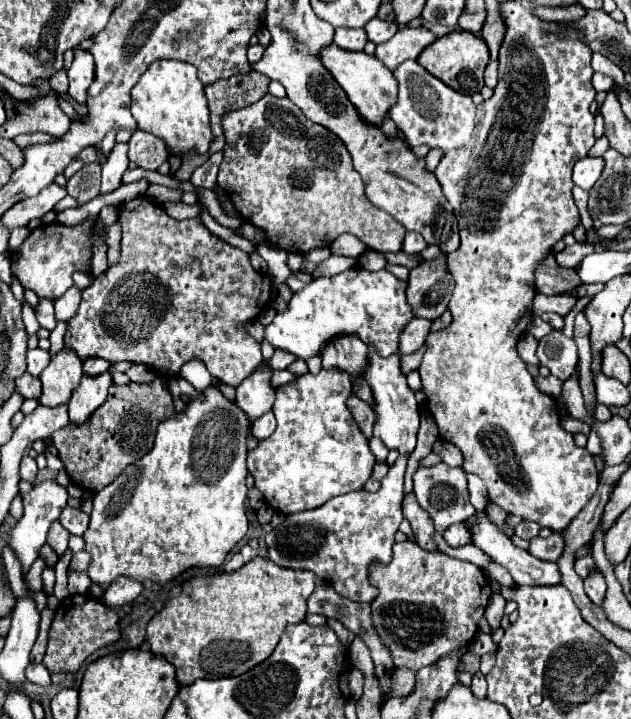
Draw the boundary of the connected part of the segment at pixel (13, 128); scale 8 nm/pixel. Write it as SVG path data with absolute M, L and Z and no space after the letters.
M35 82L35 88L43 90L45 96L37 98L33 104L17 104L19 114L15 114L11 120L7 120L1 128L1 136L15 138L17 134L31 134L31 132L47 132L55 138L61 138L69 126L71 120L65 116L65 112L59 108L55 100L55 92L51 90L49 82Z

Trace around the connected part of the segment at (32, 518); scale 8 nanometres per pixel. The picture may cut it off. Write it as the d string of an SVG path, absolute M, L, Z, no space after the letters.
M47 480L39 486L33 486L31 492L27 494L21 494L23 498L23 504L25 504L25 514L23 518L11 528L11 532L7 534L5 538L5 544L13 550L13 554L17 556L21 568L23 568L23 574L27 572L27 568L31 568L31 564L39 558L39 552L41 552L41 546L45 544L47 540L47 530L51 526L53 520L59 518L61 510L67 506L67 490L63 486L59 486L55 480Z

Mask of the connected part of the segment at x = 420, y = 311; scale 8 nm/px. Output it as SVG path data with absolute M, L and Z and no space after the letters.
M445 254L435 260L423 260L409 272L407 280L407 302L417 318L437 320L451 300L455 280L451 278Z

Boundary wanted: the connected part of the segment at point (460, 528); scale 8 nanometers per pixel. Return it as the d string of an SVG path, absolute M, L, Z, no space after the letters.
M471 518L467 522L459 522L459 524L451 526L451 528L447 528L445 534L443 534L443 538L453 548L465 546L465 544L473 544L471 542Z

